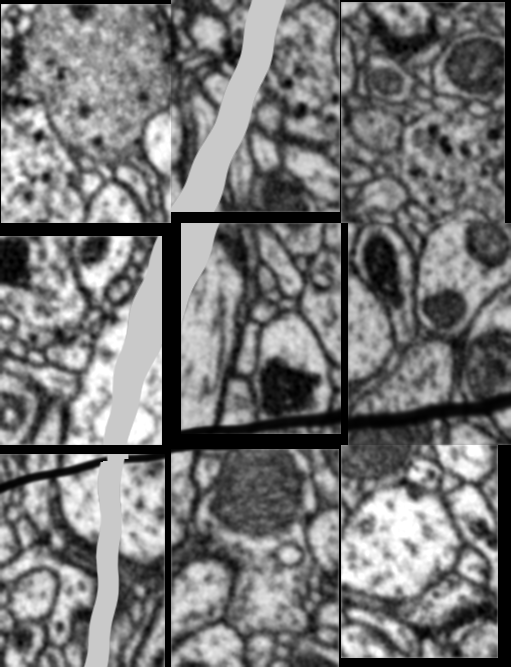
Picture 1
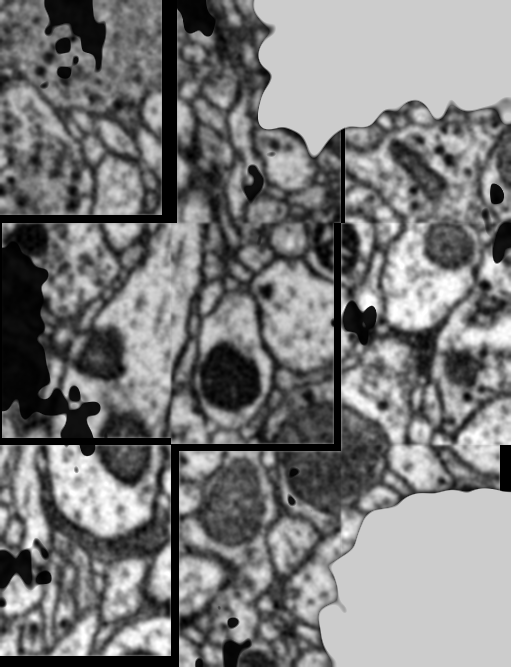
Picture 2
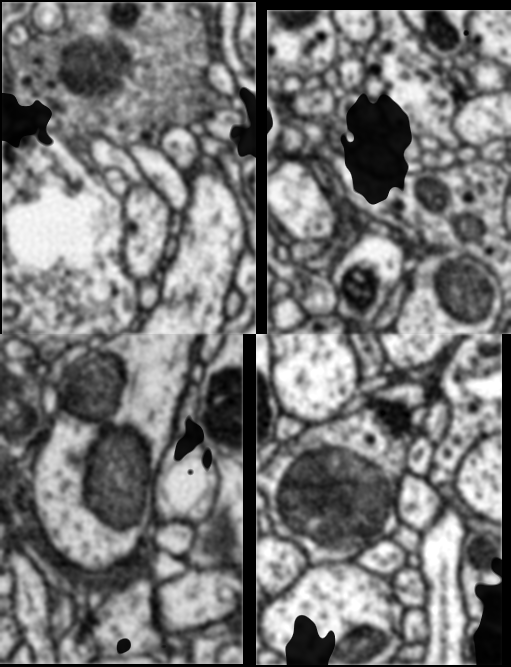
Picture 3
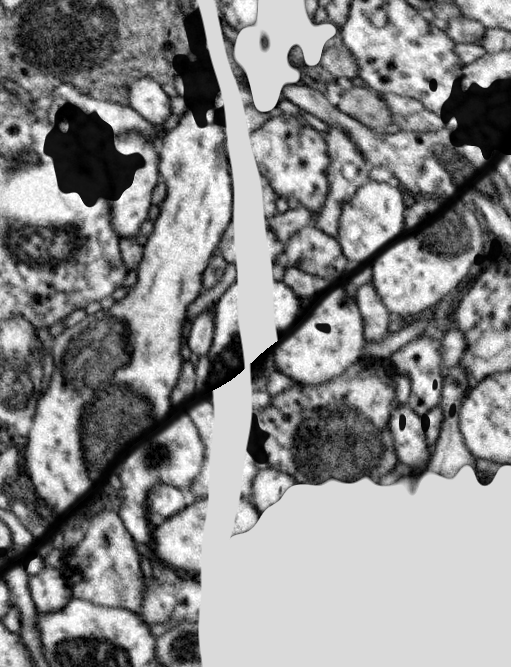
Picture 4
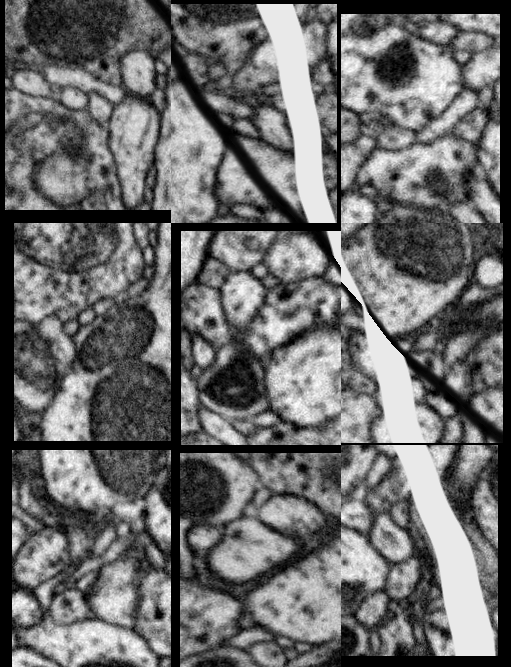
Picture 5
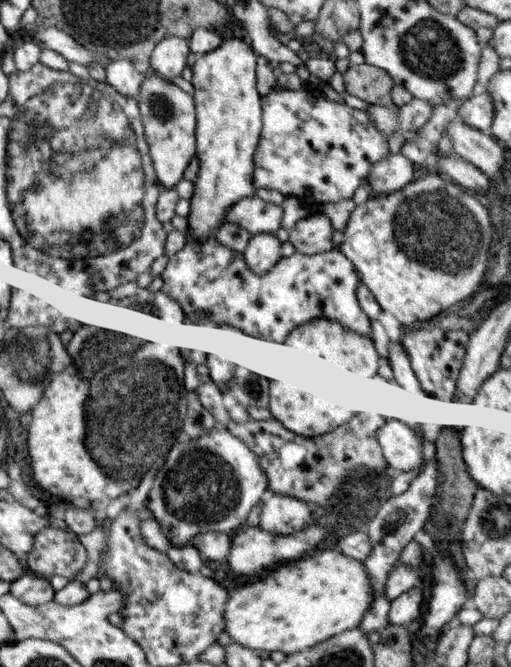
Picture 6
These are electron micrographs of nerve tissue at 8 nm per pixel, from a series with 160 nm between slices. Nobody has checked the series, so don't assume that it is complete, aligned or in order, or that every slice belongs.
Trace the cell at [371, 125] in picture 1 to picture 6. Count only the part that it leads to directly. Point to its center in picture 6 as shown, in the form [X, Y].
[366, 81]

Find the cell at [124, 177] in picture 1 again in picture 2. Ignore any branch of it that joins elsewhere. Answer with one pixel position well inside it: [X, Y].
[118, 141]

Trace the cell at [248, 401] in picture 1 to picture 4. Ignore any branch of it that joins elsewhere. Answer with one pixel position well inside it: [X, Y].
[164, 444]

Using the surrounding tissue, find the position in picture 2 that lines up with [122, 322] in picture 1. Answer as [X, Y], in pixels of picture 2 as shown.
[136, 297]

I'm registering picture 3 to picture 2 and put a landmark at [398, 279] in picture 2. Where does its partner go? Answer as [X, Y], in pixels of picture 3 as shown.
[422, 331]

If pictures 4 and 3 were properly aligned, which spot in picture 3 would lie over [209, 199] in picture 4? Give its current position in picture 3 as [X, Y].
[227, 227]

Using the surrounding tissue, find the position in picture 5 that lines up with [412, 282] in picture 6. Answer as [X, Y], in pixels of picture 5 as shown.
[387, 296]

